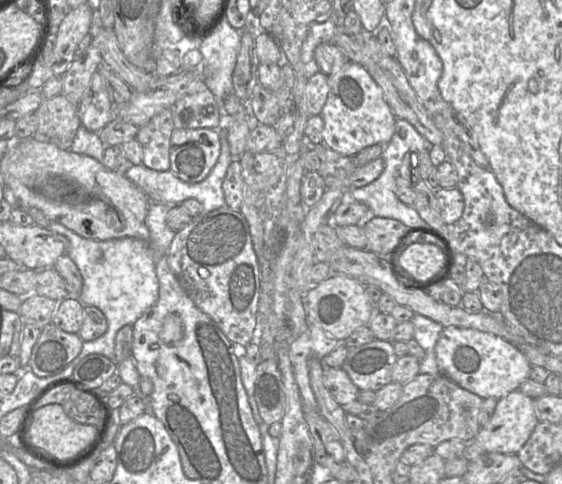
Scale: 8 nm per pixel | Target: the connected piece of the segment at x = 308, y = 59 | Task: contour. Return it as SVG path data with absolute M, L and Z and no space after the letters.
M331 17L323 23L313 23L301 48L301 62L304 66L304 75L310 78L317 72L319 67L314 59L314 51L321 43L332 42L338 30L336 17Z

